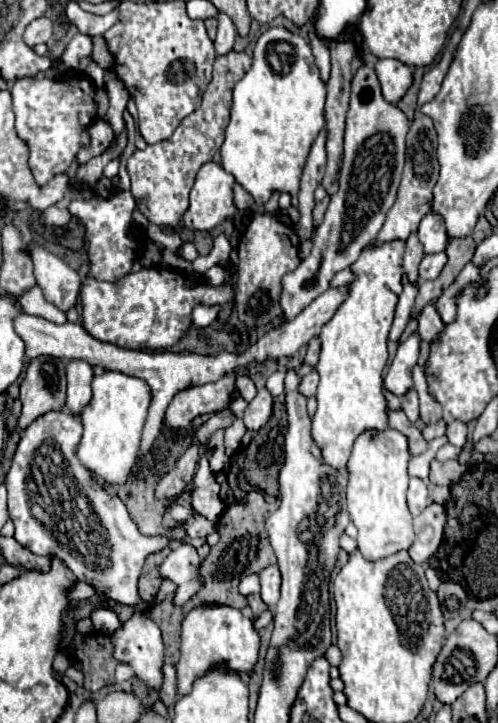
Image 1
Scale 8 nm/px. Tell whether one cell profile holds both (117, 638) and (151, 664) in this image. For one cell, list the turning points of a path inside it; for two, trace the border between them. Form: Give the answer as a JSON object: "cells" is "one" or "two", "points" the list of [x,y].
{"cells":"one","points":[[126,635],[132,648]]}

